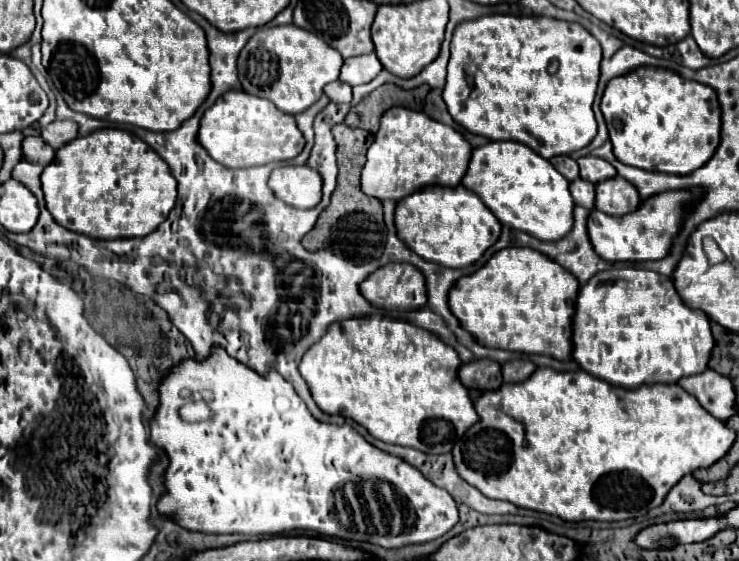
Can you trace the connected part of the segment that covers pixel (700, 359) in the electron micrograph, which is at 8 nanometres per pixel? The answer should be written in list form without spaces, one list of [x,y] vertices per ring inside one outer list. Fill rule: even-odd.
[[[611,269],[593,275],[577,295],[571,343],[573,359],[583,371],[625,389],[653,383],[677,383],[681,377],[697,375],[707,369],[707,361],[715,345],[707,315],[683,305],[671,277],[645,269]]]

